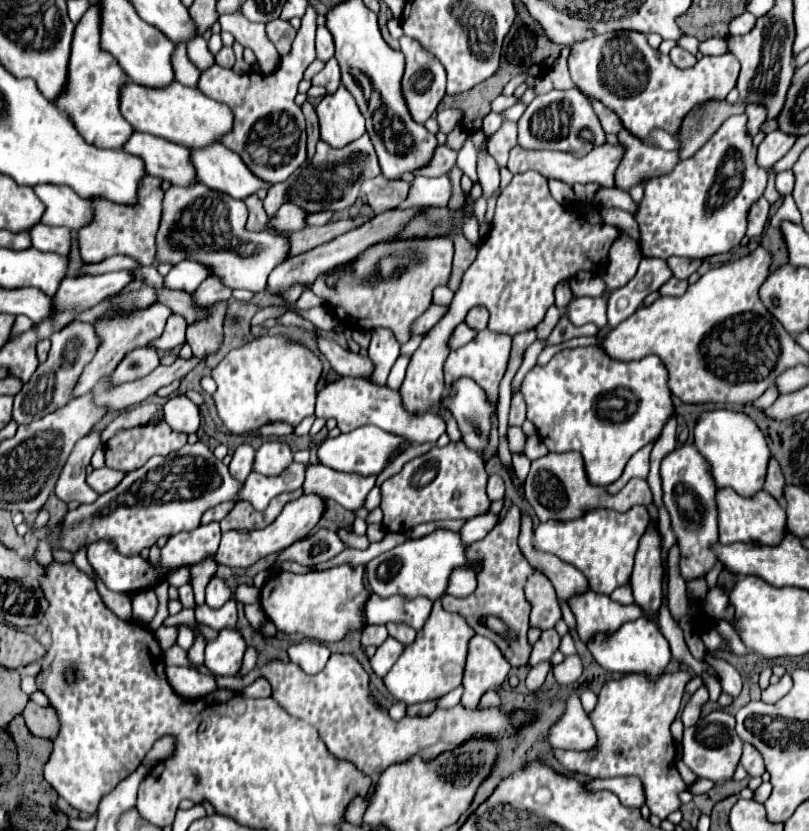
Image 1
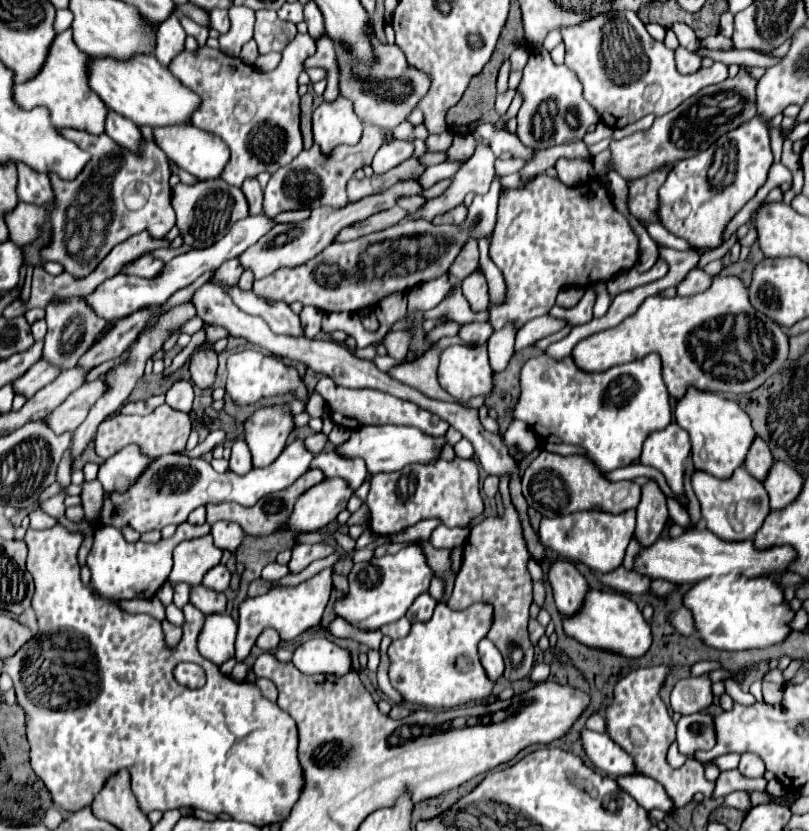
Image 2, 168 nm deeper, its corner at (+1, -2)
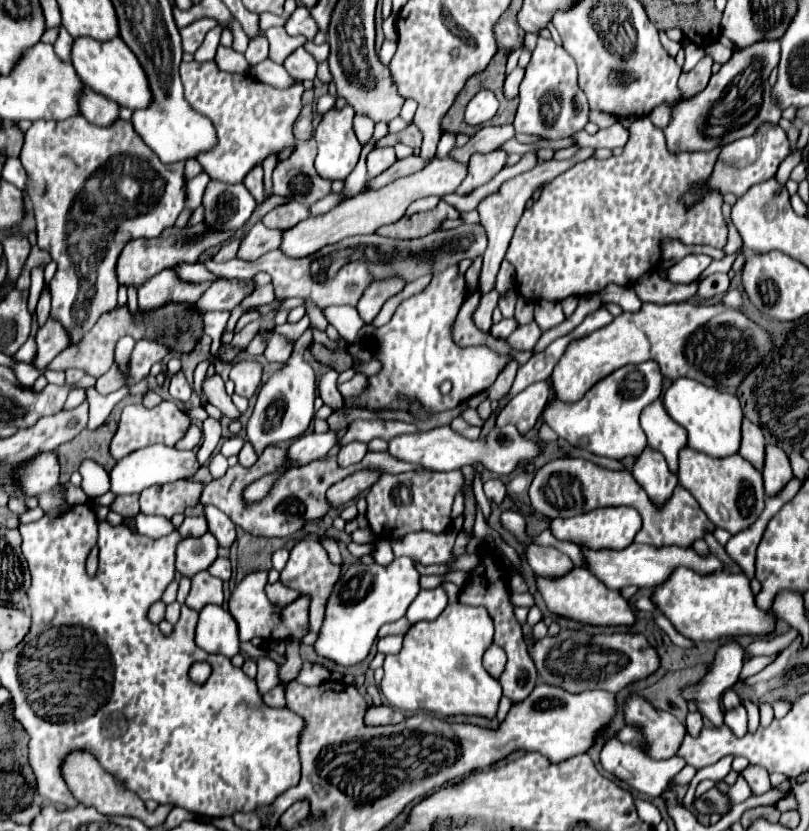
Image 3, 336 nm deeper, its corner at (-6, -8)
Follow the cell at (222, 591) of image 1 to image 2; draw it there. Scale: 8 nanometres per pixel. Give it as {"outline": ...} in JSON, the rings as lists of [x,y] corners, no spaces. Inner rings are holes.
{"outline":[[[217,564],[215,568],[211,568],[211,572],[207,572],[207,576],[203,576],[203,584],[211,590],[223,592],[229,588],[229,570],[225,568],[225,564]]]}

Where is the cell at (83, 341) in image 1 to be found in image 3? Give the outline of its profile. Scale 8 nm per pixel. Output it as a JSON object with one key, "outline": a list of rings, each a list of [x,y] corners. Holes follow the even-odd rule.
{"outline":[[[84,116],[78,118],[68,118],[66,122],[34,122],[32,128],[26,132],[26,140],[20,152],[20,162],[24,164],[26,172],[30,174],[30,190],[26,192],[28,198],[34,204],[34,216],[36,216],[36,234],[38,234],[38,246],[46,252],[50,252],[52,260],[58,264],[58,272],[50,282],[50,292],[52,292],[52,310],[50,316],[60,322],[66,332],[70,334],[70,344],[78,344],[84,334],[88,334],[94,324],[100,320],[102,314],[108,314],[110,310],[116,308],[116,292],[118,292],[118,282],[116,282],[116,260],[122,248],[134,240],[134,238],[154,238],[162,234],[166,228],[176,224],[176,218],[184,210],[184,198],[186,198],[186,182],[184,182],[184,162],[178,164],[162,164],[160,158],[138,138],[132,122],[118,122],[118,126],[110,126],[110,130],[102,130],[100,126],[90,124]]]}

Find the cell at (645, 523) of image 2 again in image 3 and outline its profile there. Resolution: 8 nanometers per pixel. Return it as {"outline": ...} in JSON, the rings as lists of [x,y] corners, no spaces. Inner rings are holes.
{"outline":[[[650,448],[642,452],[642,458],[636,458],[632,476],[646,490],[646,494],[656,506],[664,506],[670,500],[674,488],[678,486],[676,474],[670,474],[662,454]]]}

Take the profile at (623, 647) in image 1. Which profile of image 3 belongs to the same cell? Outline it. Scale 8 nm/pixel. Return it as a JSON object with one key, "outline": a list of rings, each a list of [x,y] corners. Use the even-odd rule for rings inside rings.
{"outline":[[[574,568],[570,574],[556,580],[538,576],[538,590],[542,592],[548,610],[562,618],[570,618],[590,626],[634,626],[636,622],[630,602],[618,590],[606,588],[594,574],[584,568]]]}

